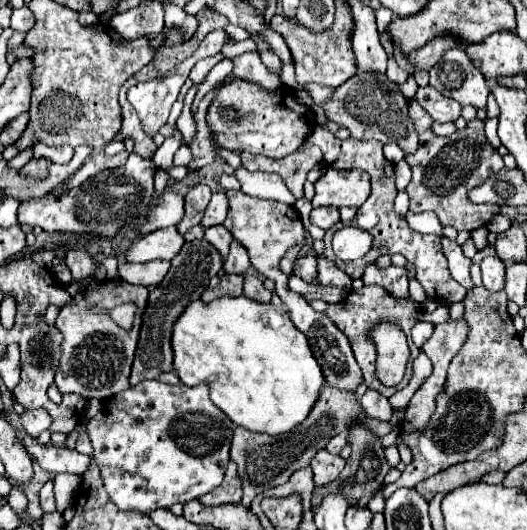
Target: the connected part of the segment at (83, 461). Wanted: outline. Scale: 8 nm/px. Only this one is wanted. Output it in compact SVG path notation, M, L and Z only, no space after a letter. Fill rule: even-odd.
M23 434L19 438L19 442L27 450L27 454L31 458L35 458L37 464L43 470L51 472L51 474L71 472L71 474L79 474L81 476L87 470L87 466L89 466L89 456L79 454L77 450L69 450L67 446L65 448L47 446L47 444L41 444L37 438L33 438L29 434Z

